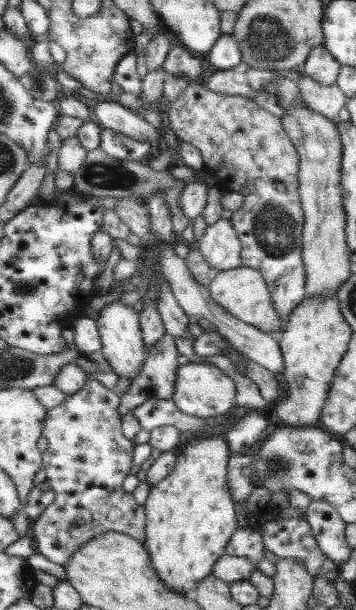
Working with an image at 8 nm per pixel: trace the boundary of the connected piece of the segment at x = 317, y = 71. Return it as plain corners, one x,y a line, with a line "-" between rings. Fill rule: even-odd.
321,44
315,46
304,62
304,75
312,77
322,85
336,84
340,71
340,63
332,57

